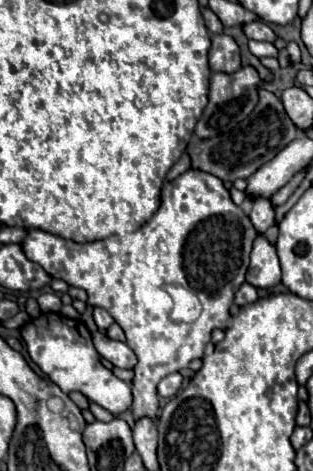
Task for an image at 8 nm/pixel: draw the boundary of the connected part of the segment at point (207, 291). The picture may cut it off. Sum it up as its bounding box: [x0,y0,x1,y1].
[21,168,257,420]

